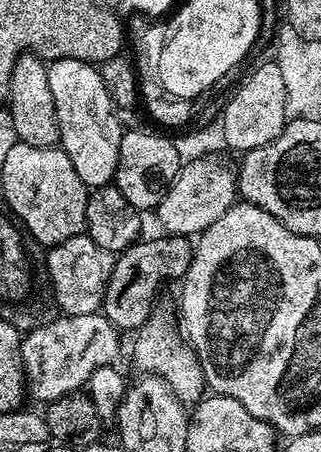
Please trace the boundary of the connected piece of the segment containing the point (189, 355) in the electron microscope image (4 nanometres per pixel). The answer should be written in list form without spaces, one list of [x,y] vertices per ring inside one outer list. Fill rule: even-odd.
[[[159,310],[156,314],[148,313],[147,323],[134,331],[133,338],[135,347],[131,350],[131,362],[139,369],[140,375],[165,380],[165,384],[169,384],[169,388],[184,404],[198,403],[204,397],[203,369],[195,349],[181,333],[174,313],[171,315],[167,310]]]

